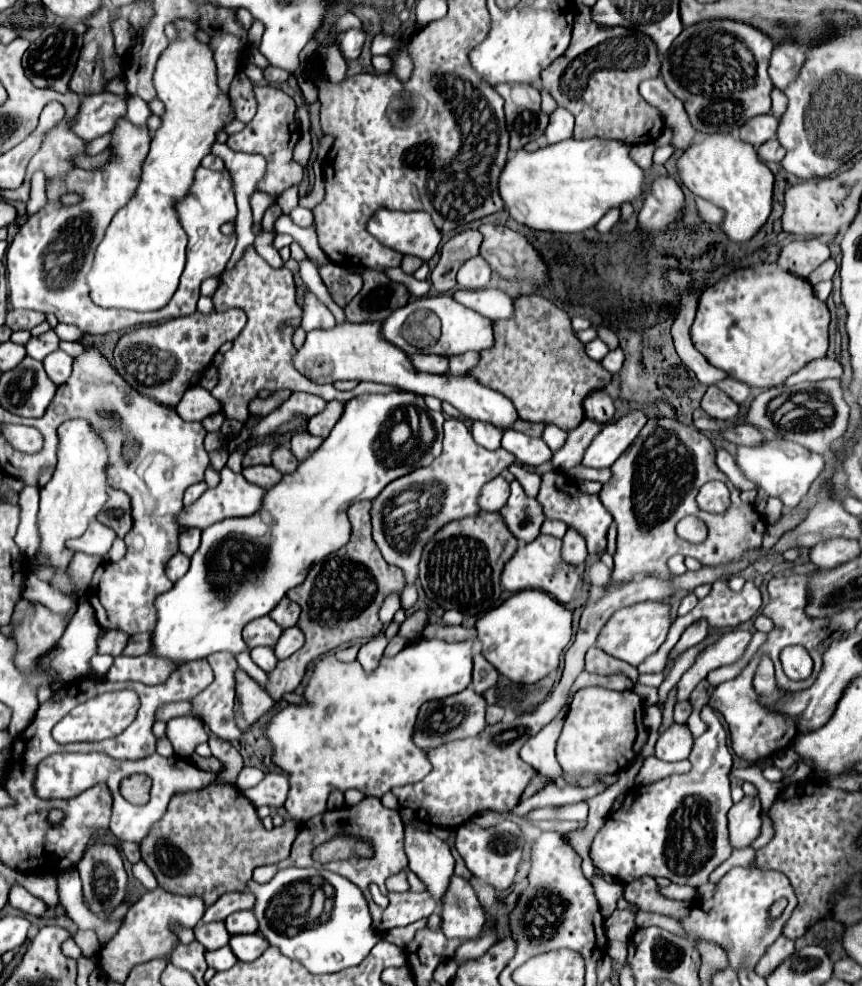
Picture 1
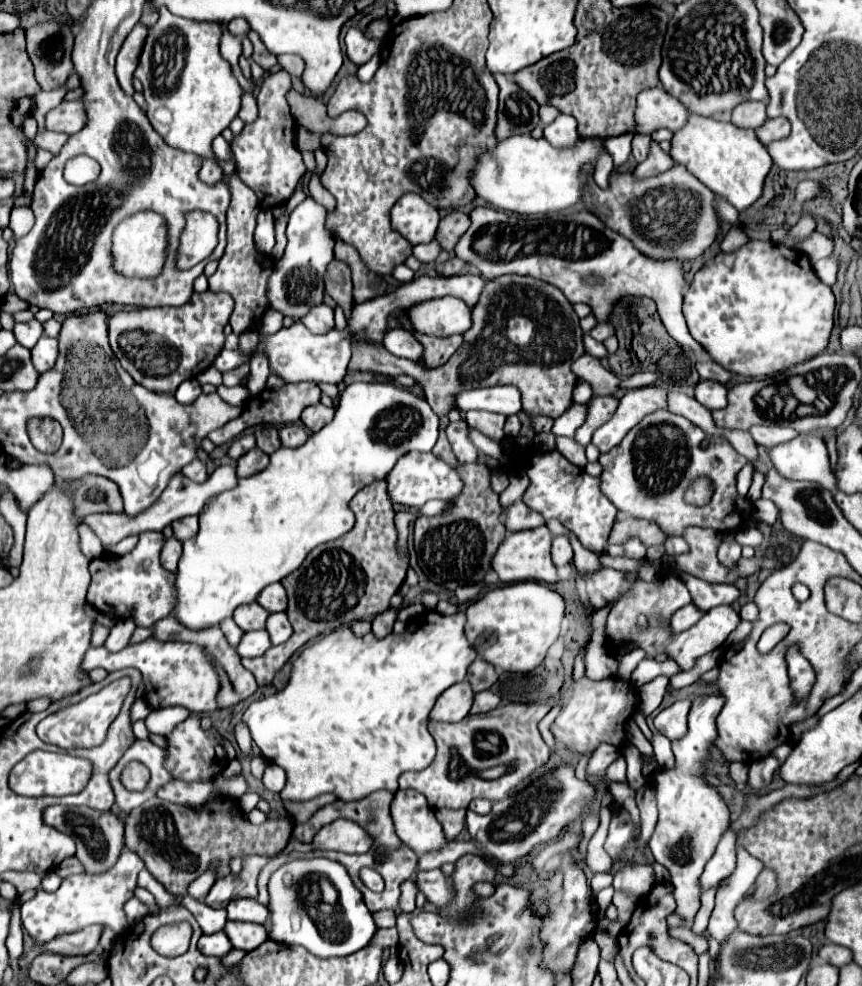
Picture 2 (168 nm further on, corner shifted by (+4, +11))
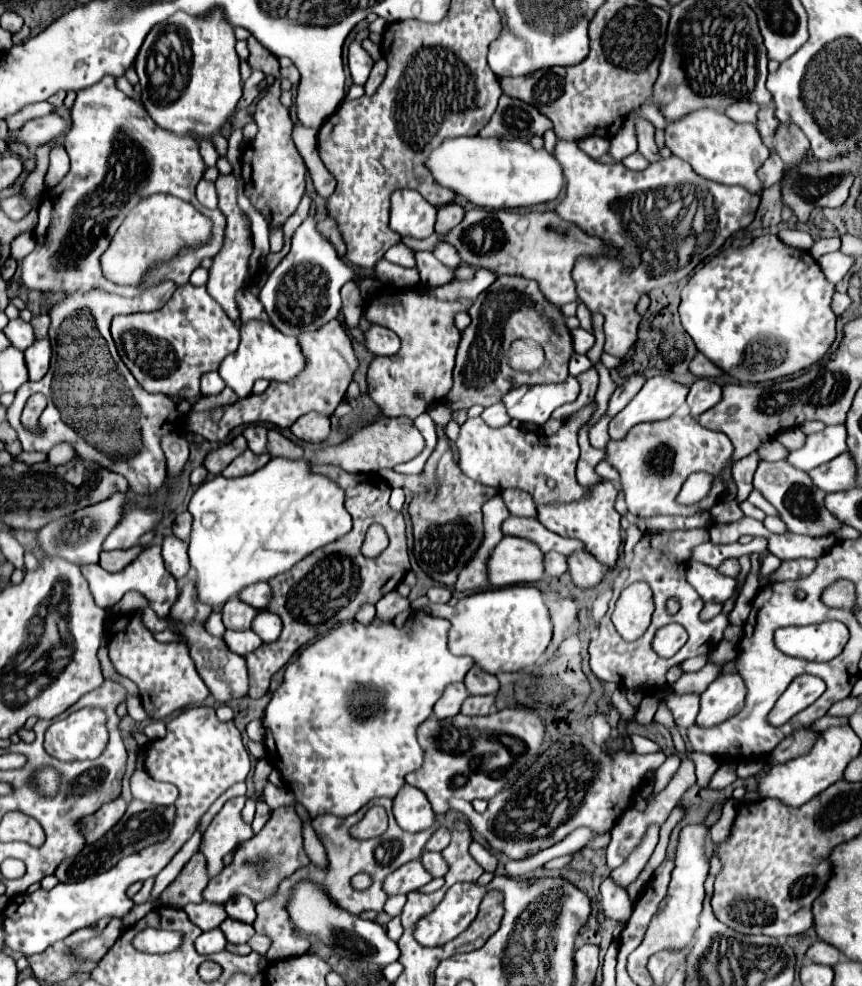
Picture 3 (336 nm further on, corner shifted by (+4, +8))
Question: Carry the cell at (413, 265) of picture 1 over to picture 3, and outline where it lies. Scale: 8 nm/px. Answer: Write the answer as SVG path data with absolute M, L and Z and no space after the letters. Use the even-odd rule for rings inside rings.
M437 242L437 246L435 246L431 252L433 252L433 256L435 256L439 262L443 262L445 266L457 268L459 262L461 262L461 260L457 258L455 248L453 248L449 242Z

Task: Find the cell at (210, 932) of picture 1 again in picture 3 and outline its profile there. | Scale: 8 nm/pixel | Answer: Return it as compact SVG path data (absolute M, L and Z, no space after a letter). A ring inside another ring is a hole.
M201 902L201 904L187 904L185 912L189 914L189 920L197 924L203 932L219 928L219 924L227 918L225 910L221 904L211 904L211 902Z

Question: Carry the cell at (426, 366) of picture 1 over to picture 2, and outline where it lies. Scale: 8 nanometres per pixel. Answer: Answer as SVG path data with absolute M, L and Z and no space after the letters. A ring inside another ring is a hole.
M395 327L395 329L389 329L385 333L385 339L383 339L383 347L397 355L397 357L405 357L405 359L411 359L411 361L419 361L421 359L421 353L423 353L423 347L419 345L419 341L415 341L415 337L401 329L401 327Z

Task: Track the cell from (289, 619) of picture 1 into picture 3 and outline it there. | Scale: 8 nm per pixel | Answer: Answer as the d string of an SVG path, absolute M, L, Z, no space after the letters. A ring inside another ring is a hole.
M259 582L257 586L249 586L249 590L241 592L241 600L255 606L257 610L267 610L273 598L273 590L267 582Z

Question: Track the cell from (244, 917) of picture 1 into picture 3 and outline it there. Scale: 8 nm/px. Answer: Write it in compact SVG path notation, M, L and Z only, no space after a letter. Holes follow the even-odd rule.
M235 898L233 902L227 902L225 912L229 914L229 918L245 922L245 924L253 924L257 918L255 904L249 902L249 898Z

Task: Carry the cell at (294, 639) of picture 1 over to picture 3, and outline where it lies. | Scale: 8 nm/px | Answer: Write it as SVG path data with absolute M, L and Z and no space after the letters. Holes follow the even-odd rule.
M269 610L259 612L257 618L253 620L253 632L257 632L261 636L261 640L267 644L275 642L281 636L281 630L283 630L281 618Z

